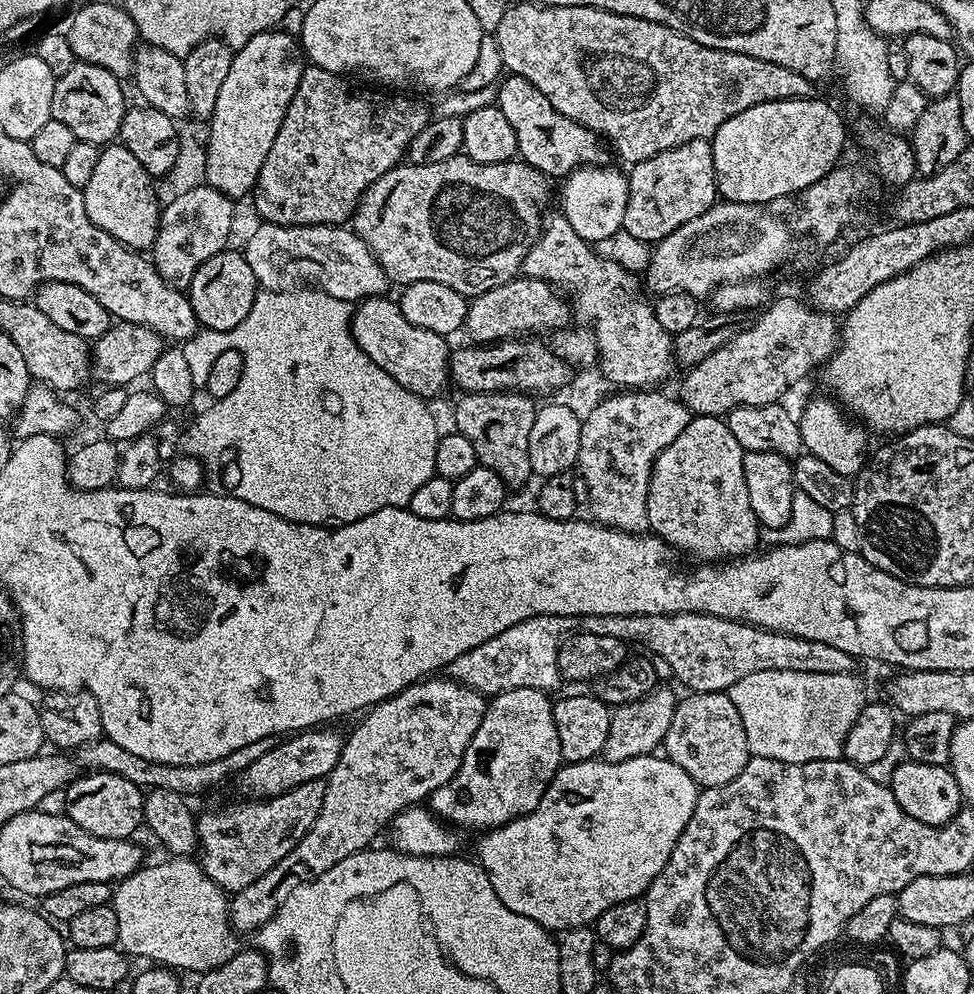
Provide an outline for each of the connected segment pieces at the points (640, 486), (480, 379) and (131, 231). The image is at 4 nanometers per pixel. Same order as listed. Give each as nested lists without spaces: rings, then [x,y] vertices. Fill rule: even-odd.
[[[624,390],[620,392],[621,396],[609,395],[582,420],[581,446],[578,447],[576,460],[578,475],[585,480],[589,490],[586,508],[587,511],[592,511],[591,519],[595,523],[603,524],[605,528],[641,534],[649,531],[646,498],[652,467],[660,451],[670,446],[670,442],[674,442],[674,438],[678,438],[678,434],[686,430],[693,418],[693,413],[675,395],[667,396],[660,391],[664,390]]]
[[[510,338],[506,341],[497,341],[489,345],[466,344],[464,348],[456,347],[449,355],[449,377],[451,383],[460,388],[459,391],[463,393],[486,393],[486,392],[501,392],[501,391],[515,391],[523,392],[539,396],[538,394],[555,393],[562,385],[572,377],[572,368],[567,361],[561,359],[556,352],[552,351],[545,343],[530,344],[524,343],[526,341],[516,338]]]
[[[113,142],[101,147],[100,157],[94,166],[94,174],[90,174],[90,178],[82,186],[84,205],[90,222],[94,222],[94,226],[106,230],[106,234],[110,234],[118,243],[124,244],[130,249],[151,249],[152,244],[156,241],[156,229],[160,226],[162,211],[161,201],[156,201],[156,188],[152,184],[155,184],[153,177],[149,176],[142,166],[142,162],[138,162],[138,158],[134,158],[134,154],[130,154],[126,145]]]

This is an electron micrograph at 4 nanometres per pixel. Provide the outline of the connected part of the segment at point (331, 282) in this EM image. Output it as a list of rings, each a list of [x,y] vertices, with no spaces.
[[[262,222],[258,228],[249,236],[243,254],[246,257],[250,268],[255,274],[257,283],[265,291],[287,291],[288,272],[293,272],[300,279],[300,282],[307,282],[309,285],[318,285],[320,291],[327,296],[333,296],[339,300],[359,302],[368,299],[370,296],[385,295],[390,288],[390,281],[387,273],[384,272],[375,254],[362,242],[362,238],[351,227],[338,224],[311,224],[310,226],[282,226],[281,224],[270,224]]]

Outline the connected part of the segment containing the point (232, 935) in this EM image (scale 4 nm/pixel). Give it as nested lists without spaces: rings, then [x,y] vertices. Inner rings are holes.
[[[172,856],[167,859],[168,860],[162,861],[161,864],[152,864],[149,868],[148,865],[141,866],[137,872],[130,874],[127,878],[119,881],[119,883],[115,885],[110,903],[114,911],[118,914],[119,947],[123,949],[129,957],[135,958],[135,956],[141,956],[142,959],[148,960],[144,962],[151,962],[156,966],[179,970],[181,973],[196,972],[195,974],[203,974],[209,972],[218,966],[222,966],[238,950],[238,943],[236,944],[238,936],[228,918],[229,897],[226,895],[224,889],[219,888],[219,886],[204,873],[204,869],[200,867],[195,859],[186,856]]]

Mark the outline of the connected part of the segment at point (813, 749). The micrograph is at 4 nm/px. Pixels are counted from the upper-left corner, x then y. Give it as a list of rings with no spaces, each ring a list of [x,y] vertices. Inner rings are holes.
[[[761,670],[734,682],[728,697],[738,706],[752,756],[782,762],[838,760],[846,734],[864,709],[866,684],[853,673],[799,673],[798,670]]]

